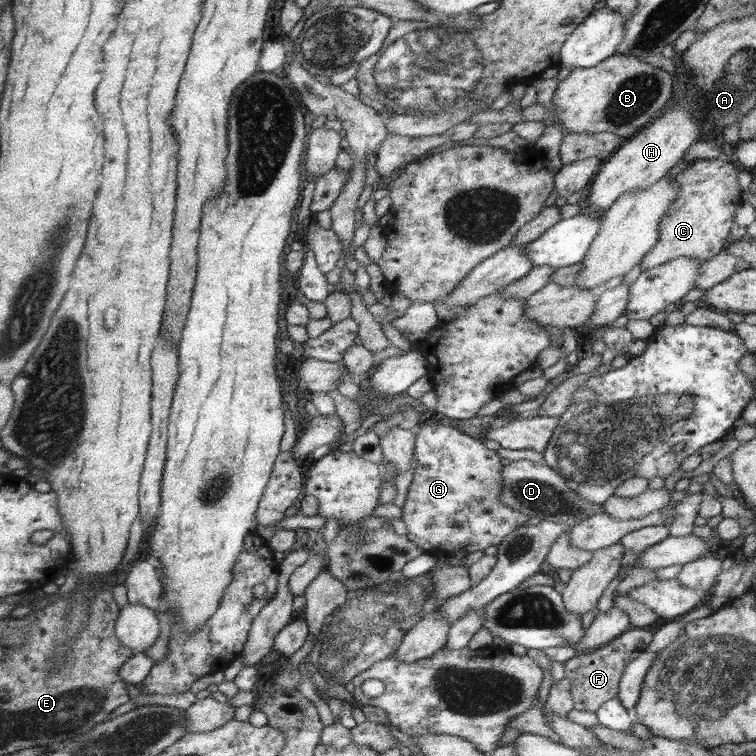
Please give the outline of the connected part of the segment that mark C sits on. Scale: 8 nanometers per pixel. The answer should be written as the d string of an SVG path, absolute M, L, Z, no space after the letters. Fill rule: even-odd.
M728 156L710 160L695 160L675 177L679 184L677 199L667 208L660 219L659 242L644 256L640 269L646 271L660 267L680 256L692 256L698 261L712 259L724 252L730 242L730 228L742 192L738 185L738 170Z

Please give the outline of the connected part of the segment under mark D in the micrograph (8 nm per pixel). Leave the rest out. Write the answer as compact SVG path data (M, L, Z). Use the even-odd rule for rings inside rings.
M530 460L510 462L502 471L502 485L504 485L500 496L502 505L524 513L530 518L539 517L541 521L566 524L567 529L582 524L590 516L604 513L604 505L594 505L588 499L580 499L580 495L572 491L571 486L564 481L564 477L545 464L530 462Z

